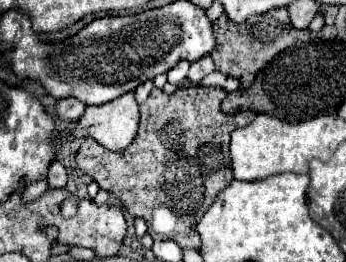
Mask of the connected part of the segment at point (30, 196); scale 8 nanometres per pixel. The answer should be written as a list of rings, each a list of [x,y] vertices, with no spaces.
[[[37,179],[37,181],[31,181],[23,193],[23,199],[25,201],[33,201],[37,199],[43,191],[47,191],[47,179]]]

